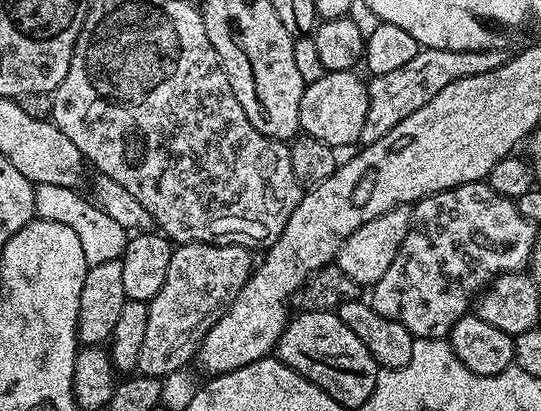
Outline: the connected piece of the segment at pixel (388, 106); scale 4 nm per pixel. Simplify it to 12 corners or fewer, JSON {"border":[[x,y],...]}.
{"border":[[420,48],[367,81],[362,140],[389,135],[441,87],[501,67],[505,53]]}

